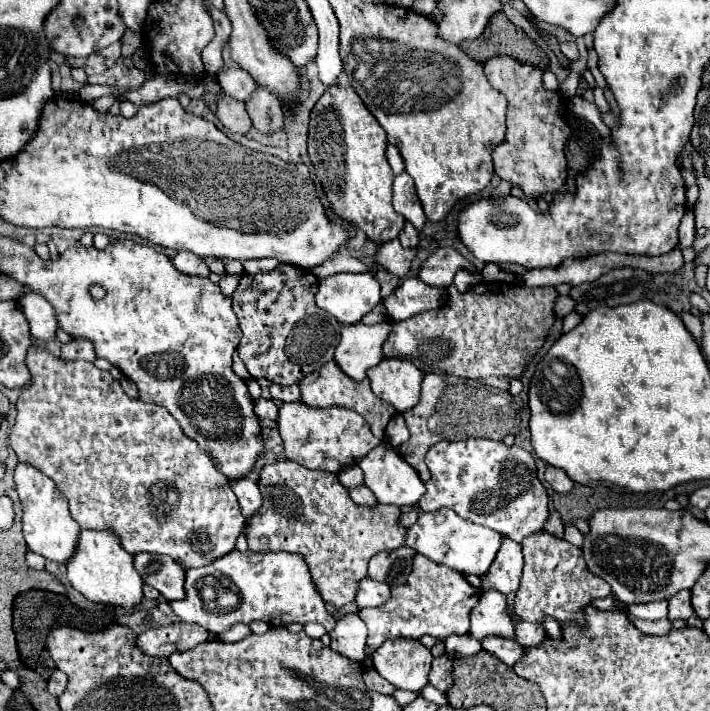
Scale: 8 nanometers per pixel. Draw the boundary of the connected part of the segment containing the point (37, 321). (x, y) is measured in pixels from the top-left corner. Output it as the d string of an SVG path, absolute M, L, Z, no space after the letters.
M29 291L25 297L21 297L21 307L25 311L25 317L29 319L31 335L43 343L53 341L59 329L53 305L41 293Z

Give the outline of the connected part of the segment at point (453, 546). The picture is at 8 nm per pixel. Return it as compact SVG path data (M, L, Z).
M439 509L433 513L419 513L419 519L407 529L407 545L417 553L425 555L435 563L443 563L463 575L487 575L499 547L503 535L497 531L477 525L473 521L465 521L449 509Z

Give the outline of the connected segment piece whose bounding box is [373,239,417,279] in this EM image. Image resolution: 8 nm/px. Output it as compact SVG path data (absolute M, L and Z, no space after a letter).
M395 239L395 241L383 243L377 249L377 253L373 255L373 261L377 265L381 265L393 277L403 279L403 277L407 277L407 273L411 269L411 259L415 259L415 253L417 253L417 249L413 249L413 251L403 249L401 243Z

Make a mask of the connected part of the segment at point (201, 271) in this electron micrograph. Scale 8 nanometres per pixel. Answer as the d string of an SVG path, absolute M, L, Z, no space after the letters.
M179 251L173 257L173 265L183 271L185 275L197 275L197 277L209 277L209 267L203 259L197 259L197 255L189 251Z

